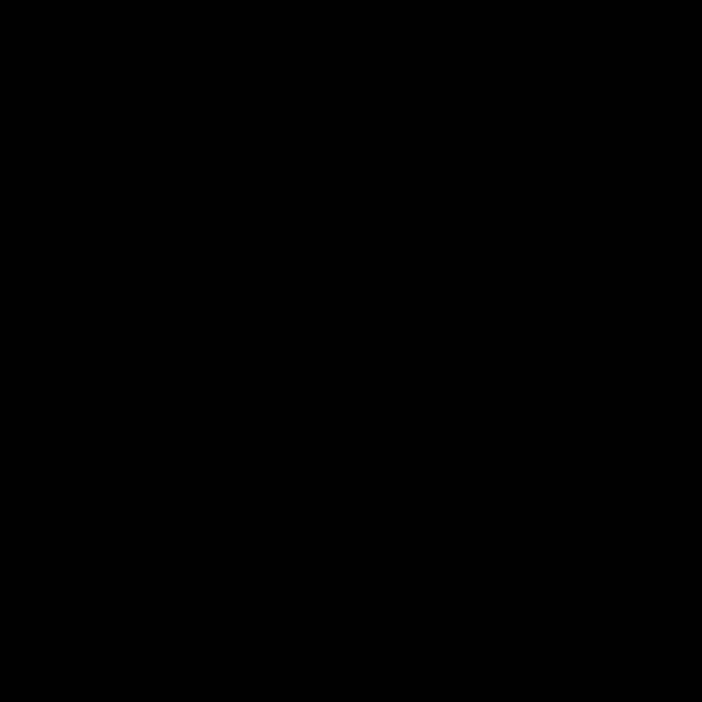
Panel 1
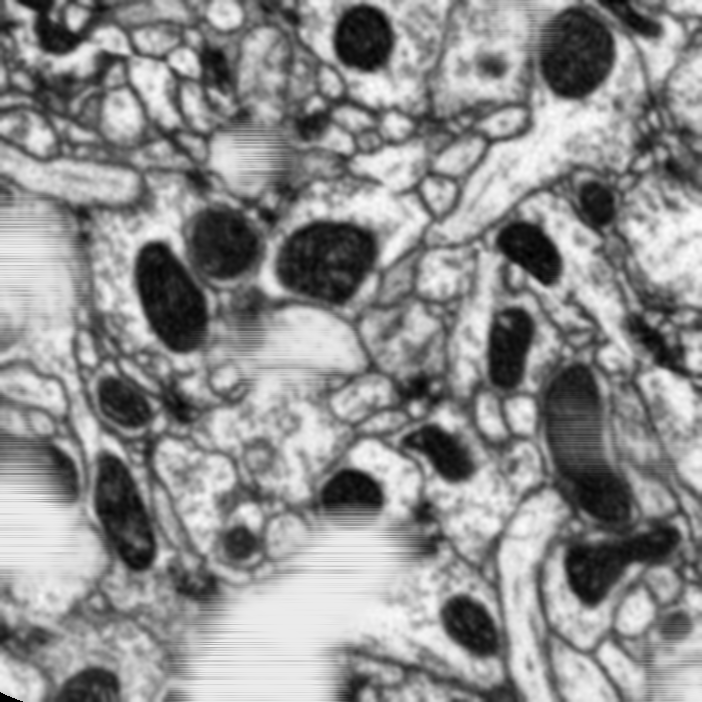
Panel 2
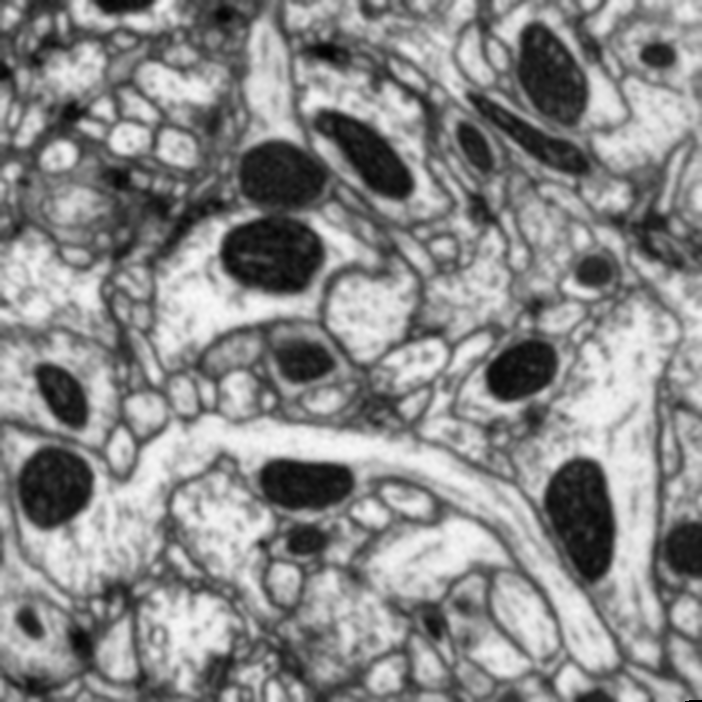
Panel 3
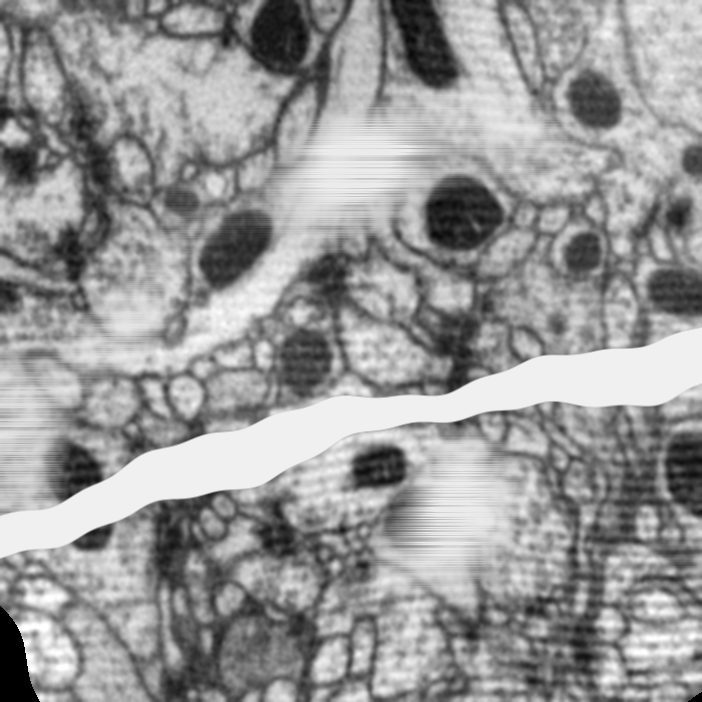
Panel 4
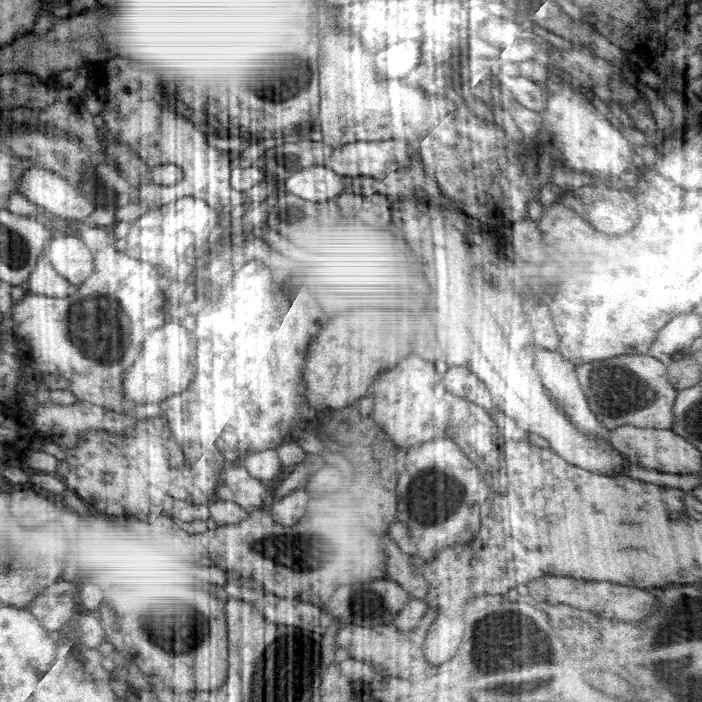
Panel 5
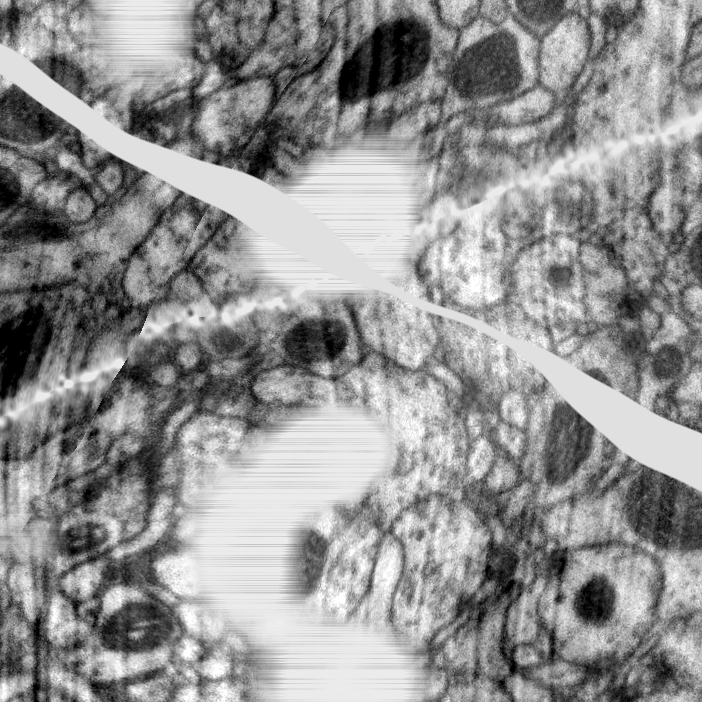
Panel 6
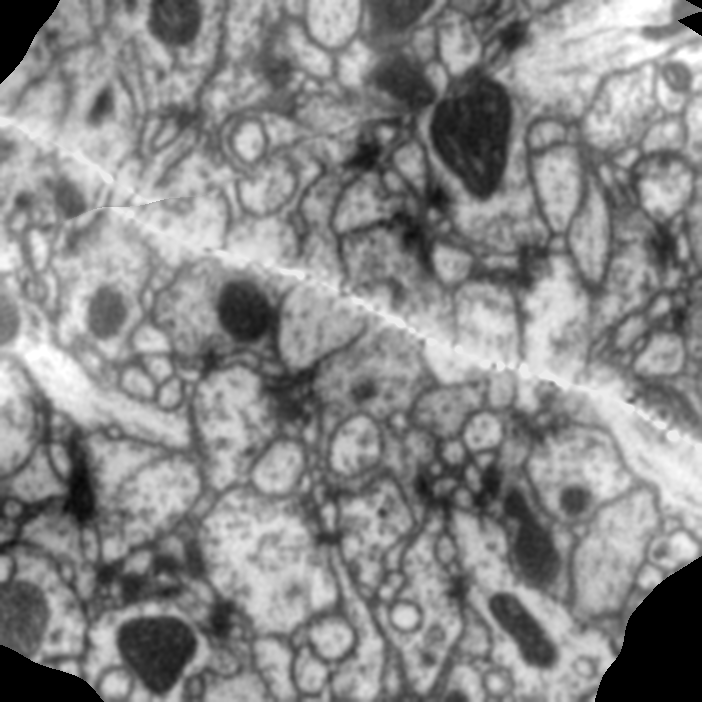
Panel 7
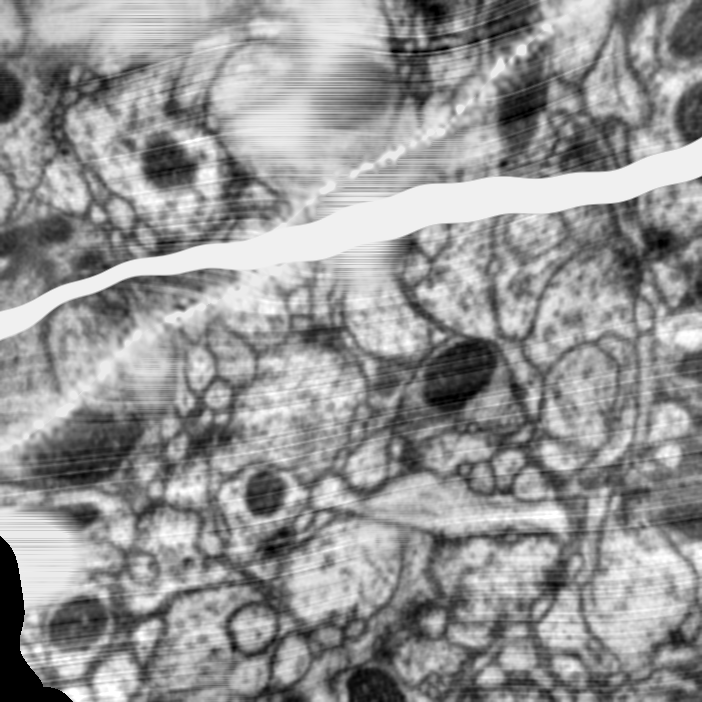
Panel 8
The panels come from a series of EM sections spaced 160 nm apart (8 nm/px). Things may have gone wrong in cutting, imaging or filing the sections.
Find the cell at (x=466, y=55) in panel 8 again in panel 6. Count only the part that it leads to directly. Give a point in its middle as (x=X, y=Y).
(x=459, y=0)

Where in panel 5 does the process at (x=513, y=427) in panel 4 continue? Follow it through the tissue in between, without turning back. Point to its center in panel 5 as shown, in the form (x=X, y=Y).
(x=250, y=494)

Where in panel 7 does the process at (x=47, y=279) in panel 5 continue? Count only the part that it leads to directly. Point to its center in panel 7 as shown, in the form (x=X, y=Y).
(x=311, y=673)

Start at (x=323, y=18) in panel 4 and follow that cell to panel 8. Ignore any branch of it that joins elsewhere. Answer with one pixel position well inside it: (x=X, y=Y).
(x=582, y=27)

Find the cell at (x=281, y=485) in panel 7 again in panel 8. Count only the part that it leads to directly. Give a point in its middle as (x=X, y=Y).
(x=366, y=469)

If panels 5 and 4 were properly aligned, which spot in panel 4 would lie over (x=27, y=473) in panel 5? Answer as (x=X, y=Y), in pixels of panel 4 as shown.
(x=583, y=626)

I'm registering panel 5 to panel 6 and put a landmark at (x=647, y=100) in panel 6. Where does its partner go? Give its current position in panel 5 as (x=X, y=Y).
(x=662, y=558)

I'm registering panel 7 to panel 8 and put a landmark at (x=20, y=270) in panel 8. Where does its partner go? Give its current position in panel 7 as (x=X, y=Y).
(x=654, y=451)

